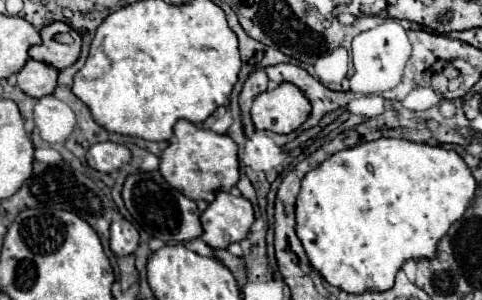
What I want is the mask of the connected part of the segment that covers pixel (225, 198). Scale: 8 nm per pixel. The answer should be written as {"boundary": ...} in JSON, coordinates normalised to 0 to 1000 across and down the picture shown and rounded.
{"boundary":[[[450,643],[446,670],[417,717],[417,797],[442,830],[467,830],[479,810],[504,803],[525,737],[525,690],[508,657]]]}

